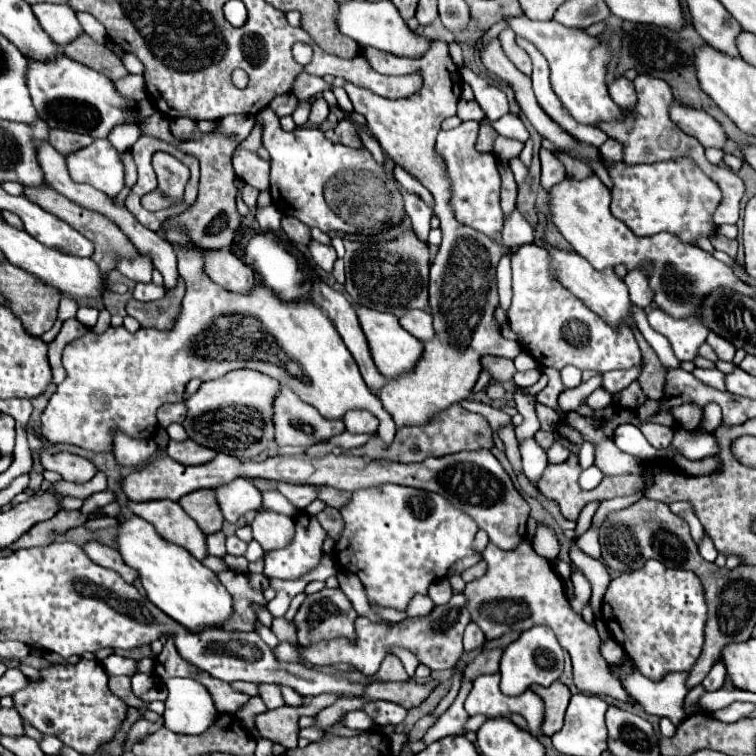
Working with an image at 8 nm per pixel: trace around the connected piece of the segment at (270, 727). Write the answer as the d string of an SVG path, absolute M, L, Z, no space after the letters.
M280 707L257 715L255 725L264 738L272 742L286 745L286 749L294 749L298 745L298 719L302 715L316 715L312 707Z

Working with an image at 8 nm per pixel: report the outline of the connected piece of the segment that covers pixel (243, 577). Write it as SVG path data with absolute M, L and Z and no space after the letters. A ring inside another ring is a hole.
M228 569L228 571L218 573L216 577L234 599L232 617L228 621L224 621L224 625L218 625L218 627L224 631L256 631L258 615L256 615L254 605L266 607L266 599L262 595L262 591L258 591L250 585L250 579L246 573Z

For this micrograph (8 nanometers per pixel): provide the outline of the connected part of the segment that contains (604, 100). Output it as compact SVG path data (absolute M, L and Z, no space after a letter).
M526 15L502 17L502 21L506 21L516 35L532 41L548 59L554 93L578 123L594 125L596 121L614 121L624 115L624 111L620 111L620 107L610 101L604 83L606 65L610 61L610 49L606 41L596 41L584 35L582 29L568 29L556 21L532 21Z

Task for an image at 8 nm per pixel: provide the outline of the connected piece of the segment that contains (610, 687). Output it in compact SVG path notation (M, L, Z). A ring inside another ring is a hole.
M522 541L514 551L508 551L508 553L504 553L502 549L496 549L496 545L488 543L488 547L482 551L482 557L488 563L488 571L486 571L484 577L468 583L466 589L464 589L464 595L468 597L468 611L472 613L472 621L484 631L488 641L498 639L508 631L526 631L526 629L530 629L534 625L546 625L556 635L558 643L570 653L572 665L574 665L574 683L582 693L610 695L610 697L620 699L624 703L632 703L634 701L624 691L620 681L608 671L608 663L600 657L600 635L596 631L596 625L594 623L586 623L582 619L582 615L572 611L570 601L564 595L564 583L560 581L560 577L556 577L556 573L552 571L548 559L540 557L526 541Z

